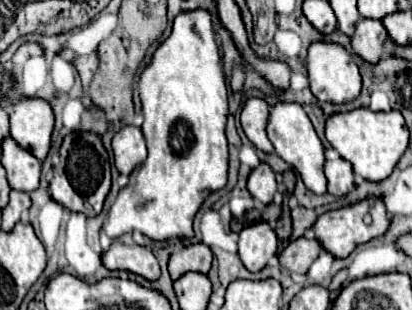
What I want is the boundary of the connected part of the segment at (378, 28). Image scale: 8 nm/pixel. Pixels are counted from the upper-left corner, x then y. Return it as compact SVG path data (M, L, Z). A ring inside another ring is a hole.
M359 19L355 35L351 39L353 51L367 63L377 63L383 53L383 43L387 39L387 31L381 21Z

